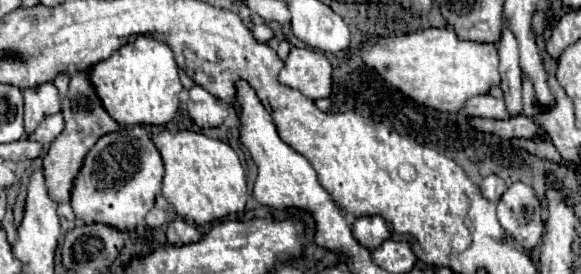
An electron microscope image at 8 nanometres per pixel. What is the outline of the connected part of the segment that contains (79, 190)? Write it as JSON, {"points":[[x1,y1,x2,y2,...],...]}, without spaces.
{"points":[[127,126,105,134,87,152,83,166,75,176,71,190,71,206,75,218,85,224,111,224,111,228,127,232,143,228,141,238,149,240,151,228,147,226,145,218,155,206,155,196,161,190,161,180,163,160,143,126]]}

